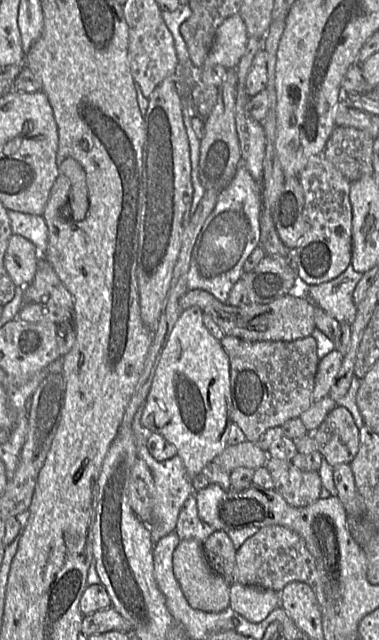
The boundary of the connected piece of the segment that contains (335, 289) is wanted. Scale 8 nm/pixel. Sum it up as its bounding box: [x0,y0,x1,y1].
[304,264,363,324]

